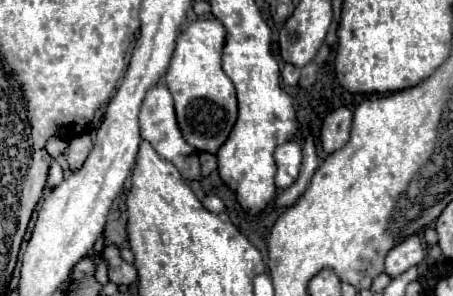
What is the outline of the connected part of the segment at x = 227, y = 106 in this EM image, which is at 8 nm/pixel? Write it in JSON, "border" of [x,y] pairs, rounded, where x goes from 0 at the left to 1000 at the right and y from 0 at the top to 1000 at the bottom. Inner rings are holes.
{"border":[[[433,68],[389,135],[362,277],[384,324],[384,365],[406,473],[437,514],[477,520],[521,419],[525,358],[512,270],[490,236],[499,101],[481,68]]]}

